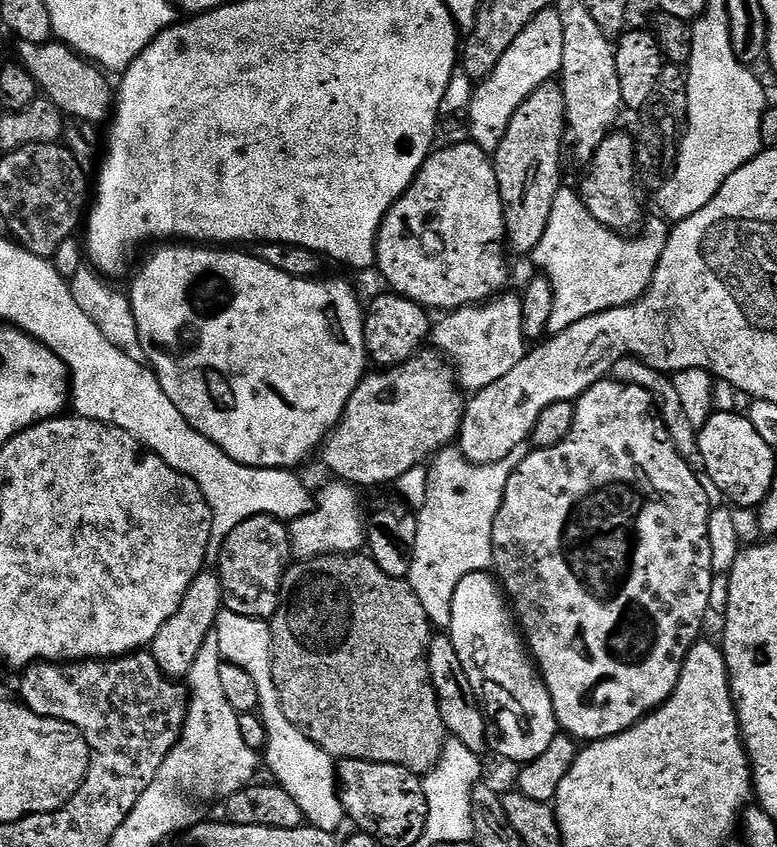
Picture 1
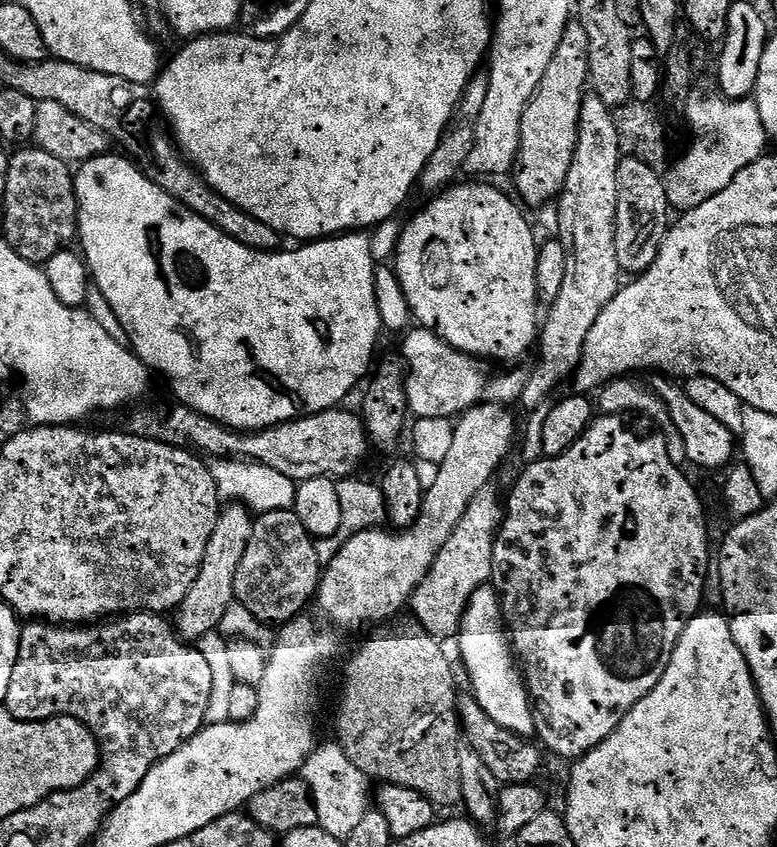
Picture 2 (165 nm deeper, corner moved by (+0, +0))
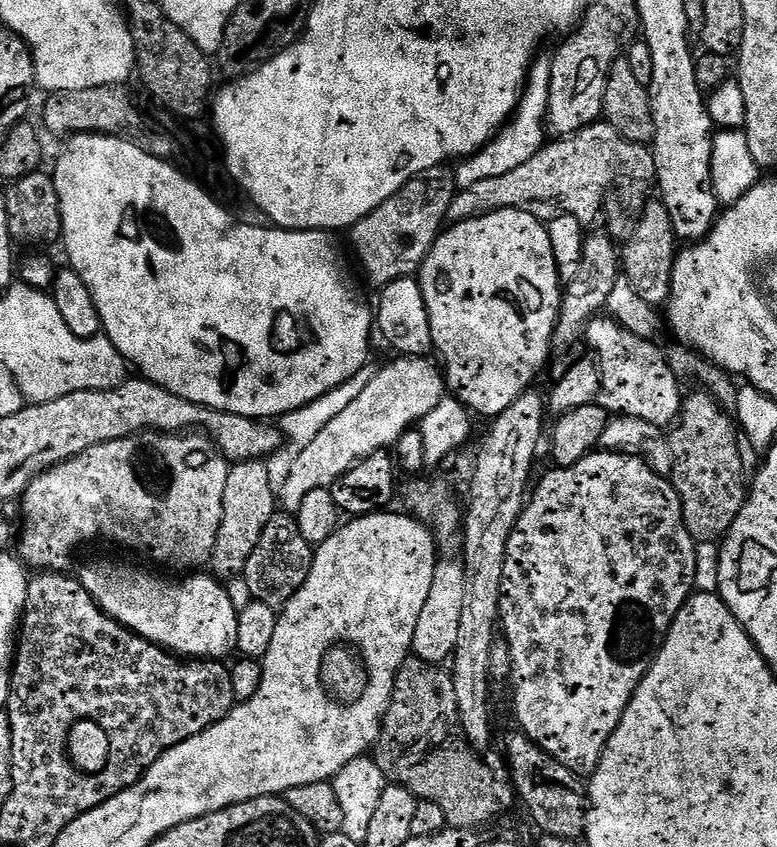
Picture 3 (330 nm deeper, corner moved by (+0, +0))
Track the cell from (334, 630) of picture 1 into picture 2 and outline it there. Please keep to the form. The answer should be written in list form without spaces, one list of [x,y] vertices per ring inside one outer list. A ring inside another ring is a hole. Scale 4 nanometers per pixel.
[[[415,622],[370,637],[344,668],[344,693],[336,712],[334,740],[369,781],[413,788],[437,809],[443,810],[455,804],[457,807],[462,801],[462,773],[458,763],[462,729],[456,710],[456,676],[440,644],[443,643],[437,637]]]

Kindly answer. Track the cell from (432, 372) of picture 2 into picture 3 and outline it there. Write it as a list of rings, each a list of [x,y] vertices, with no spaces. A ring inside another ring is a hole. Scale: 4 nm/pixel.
[[[400,356],[381,367],[370,378],[370,383],[346,410],[335,413],[320,424],[318,438],[310,440],[305,448],[292,456],[290,478],[278,490],[278,500],[283,511],[296,514],[303,498],[312,490],[331,489],[342,474],[360,464],[375,452],[391,449],[398,438],[446,399],[446,381],[439,367],[422,356]]]

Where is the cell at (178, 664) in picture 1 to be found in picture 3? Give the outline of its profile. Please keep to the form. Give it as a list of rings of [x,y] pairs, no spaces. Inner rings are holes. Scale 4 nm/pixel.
[[[251,460],[232,464],[226,478],[226,494],[222,494],[222,526],[218,526],[218,542],[214,542],[214,554],[210,561],[211,575],[227,582],[243,577],[246,562],[266,530],[266,522],[278,511],[278,492],[273,488],[264,460]]]

